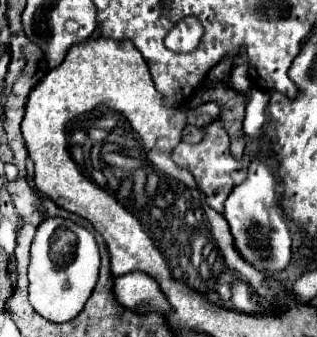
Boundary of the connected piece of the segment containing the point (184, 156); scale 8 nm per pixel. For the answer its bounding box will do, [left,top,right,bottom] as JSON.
[171,121,239,195]

